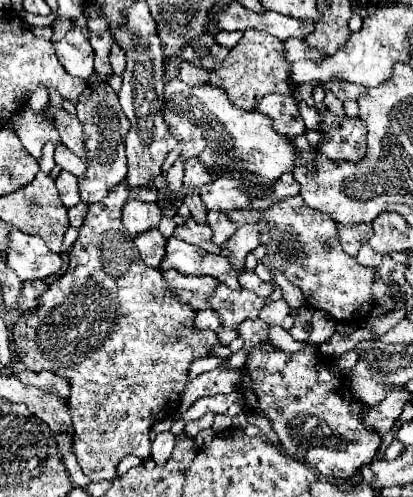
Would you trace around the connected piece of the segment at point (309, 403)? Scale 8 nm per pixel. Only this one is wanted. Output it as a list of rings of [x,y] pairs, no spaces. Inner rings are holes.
[[[260,319],[244,321],[238,337],[246,341],[244,349],[250,349],[240,383],[244,401],[248,409],[260,411],[272,421],[290,457],[304,461],[324,479],[332,481],[350,479],[362,465],[378,459],[382,437],[360,419],[360,415],[368,411],[368,405],[352,397],[349,385],[344,387],[343,380],[330,371],[318,347],[304,347],[298,353],[264,353],[260,343],[268,339],[268,333],[266,323]]]

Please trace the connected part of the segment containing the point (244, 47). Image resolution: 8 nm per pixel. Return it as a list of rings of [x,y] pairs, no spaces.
[[[246,29],[240,43],[234,49],[230,49],[228,57],[220,63],[218,69],[206,71],[206,69],[194,67],[188,61],[182,61],[178,79],[188,85],[198,85],[198,83],[218,85],[228,91],[228,97],[236,107],[256,109],[258,101],[268,93],[282,93],[282,95],[298,93],[298,87],[288,87],[288,71],[290,71],[290,63],[286,63],[284,59],[284,43],[268,33]]]

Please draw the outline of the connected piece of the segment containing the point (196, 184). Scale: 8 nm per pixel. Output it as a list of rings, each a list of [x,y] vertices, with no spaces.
[[[188,159],[184,163],[184,189],[200,189],[202,185],[210,183],[212,175],[208,173],[208,169],[200,163],[200,159]]]

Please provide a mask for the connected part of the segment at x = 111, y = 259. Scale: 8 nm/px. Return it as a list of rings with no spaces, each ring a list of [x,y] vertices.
[[[118,183],[116,187],[112,187],[112,191],[108,191],[108,195],[100,201],[100,203],[94,203],[88,207],[88,213],[84,217],[84,225],[80,227],[80,235],[70,251],[70,261],[68,261],[68,269],[66,273],[48,285],[46,293],[40,297],[40,307],[36,311],[32,311],[30,315],[22,315],[16,323],[16,327],[12,329],[14,333],[14,351],[16,351],[16,357],[32,371],[40,373],[40,371],[52,371],[56,375],[62,375],[62,377],[68,377],[70,383],[72,383],[72,395],[70,395],[70,401],[68,401],[68,407],[70,407],[70,415],[72,415],[72,425],[76,429],[74,433],[74,453],[76,453],[76,459],[84,471],[84,475],[90,479],[90,481],[104,481],[104,479],[114,479],[116,477],[116,467],[118,463],[126,457],[126,455],[134,455],[138,459],[148,459],[151,452],[151,440],[150,440],[150,427],[158,421],[164,421],[164,419],[170,419],[174,417],[176,413],[176,405],[178,405],[178,397],[180,393],[184,391],[184,385],[188,383],[188,373],[190,373],[190,363],[194,359],[202,359],[202,357],[208,357],[218,341],[216,333],[214,331],[196,331],[194,329],[194,311],[192,307],[180,303],[166,287],[166,279],[164,275],[158,271],[158,269],[152,269],[148,265],[142,263],[140,259],[140,253],[136,251],[136,245],[132,243],[132,237],[130,237],[128,231],[122,225],[122,219],[120,219],[120,211],[124,207],[124,203],[128,201],[128,193],[130,193],[130,187],[128,183]]]

